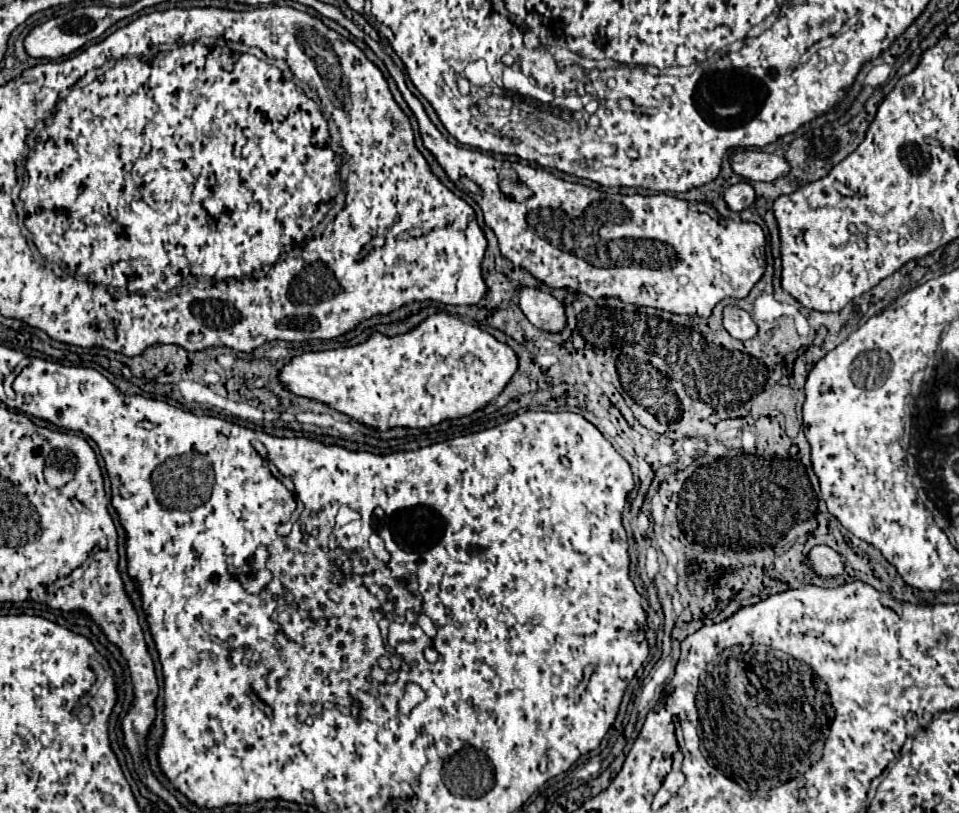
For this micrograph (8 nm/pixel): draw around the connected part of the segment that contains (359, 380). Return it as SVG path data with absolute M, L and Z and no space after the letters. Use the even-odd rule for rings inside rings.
M434 313L412 331L394 337L372 333L368 341L358 345L338 347L330 351L308 351L292 357L280 369L278 381L286 391L324 403L338 413L348 415L356 423L362 423L376 431L388 431L394 427L426 429L446 419L468 417L488 407L504 391L504 387L516 373L516 367L518 359L510 345L498 341L496 337L474 325L464 323L454 315Z

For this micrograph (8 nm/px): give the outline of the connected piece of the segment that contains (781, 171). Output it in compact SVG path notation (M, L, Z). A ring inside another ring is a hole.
M736 149L730 155L730 167L746 181L774 181L790 171L784 157L758 149Z

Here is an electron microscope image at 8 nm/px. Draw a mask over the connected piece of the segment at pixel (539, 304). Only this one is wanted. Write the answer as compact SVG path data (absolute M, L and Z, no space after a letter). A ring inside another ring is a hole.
M520 287L518 307L528 317L532 325L542 331L562 331L566 325L564 305L548 291L538 291L536 287Z

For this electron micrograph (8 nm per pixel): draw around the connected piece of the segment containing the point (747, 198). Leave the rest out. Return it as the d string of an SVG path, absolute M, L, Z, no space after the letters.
M740 181L736 185L730 185L724 193L724 201L728 205L728 209L732 211L744 211L754 203L754 189L750 183Z

